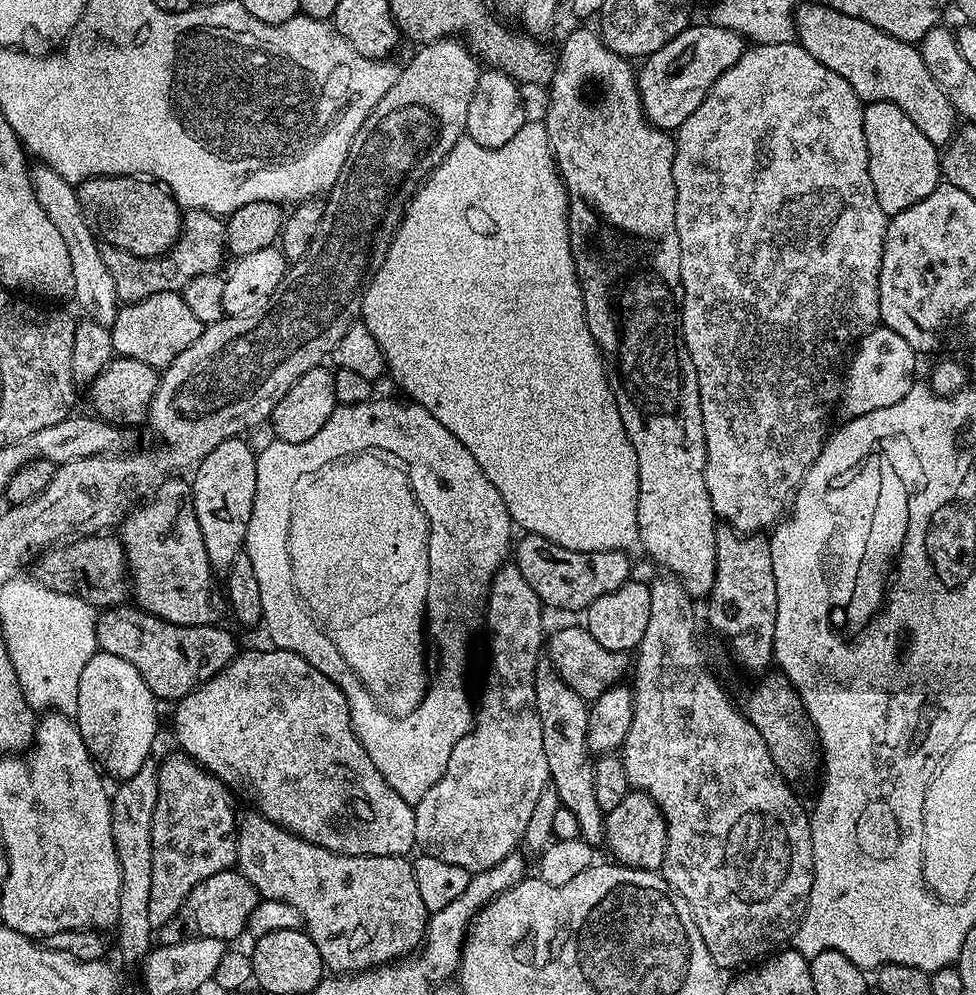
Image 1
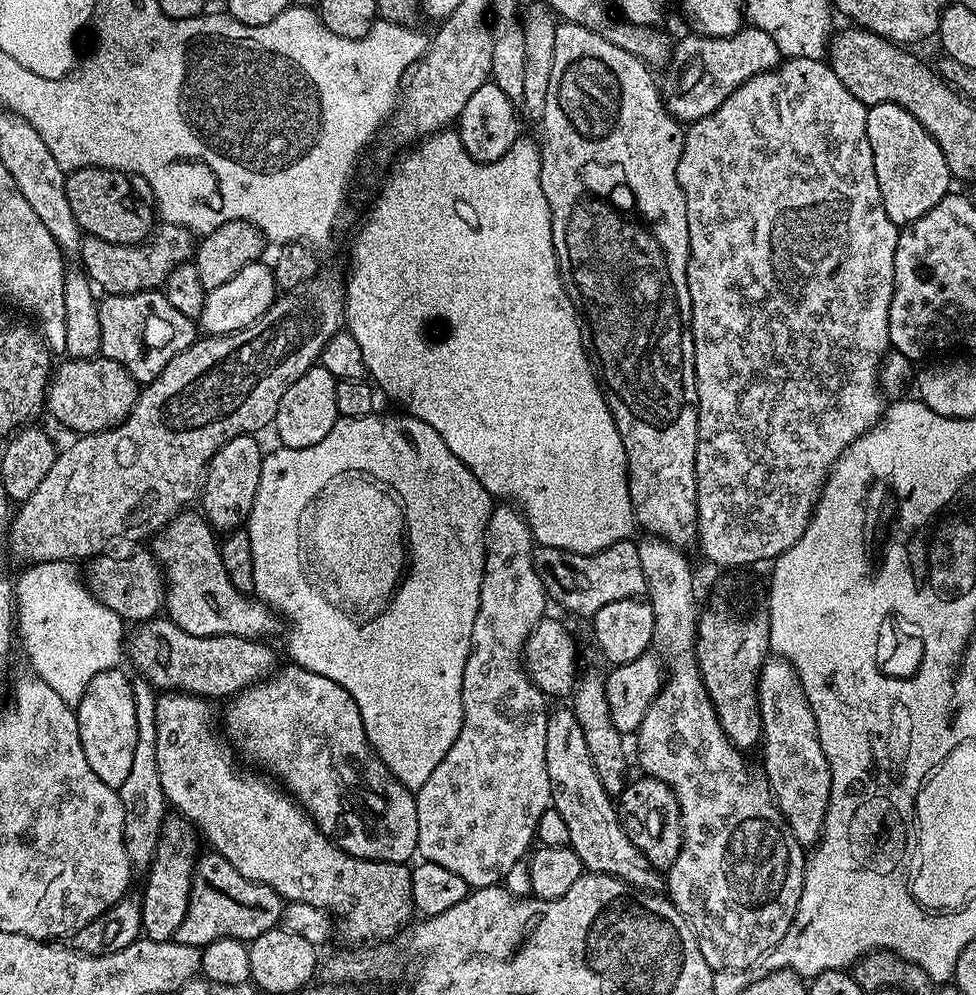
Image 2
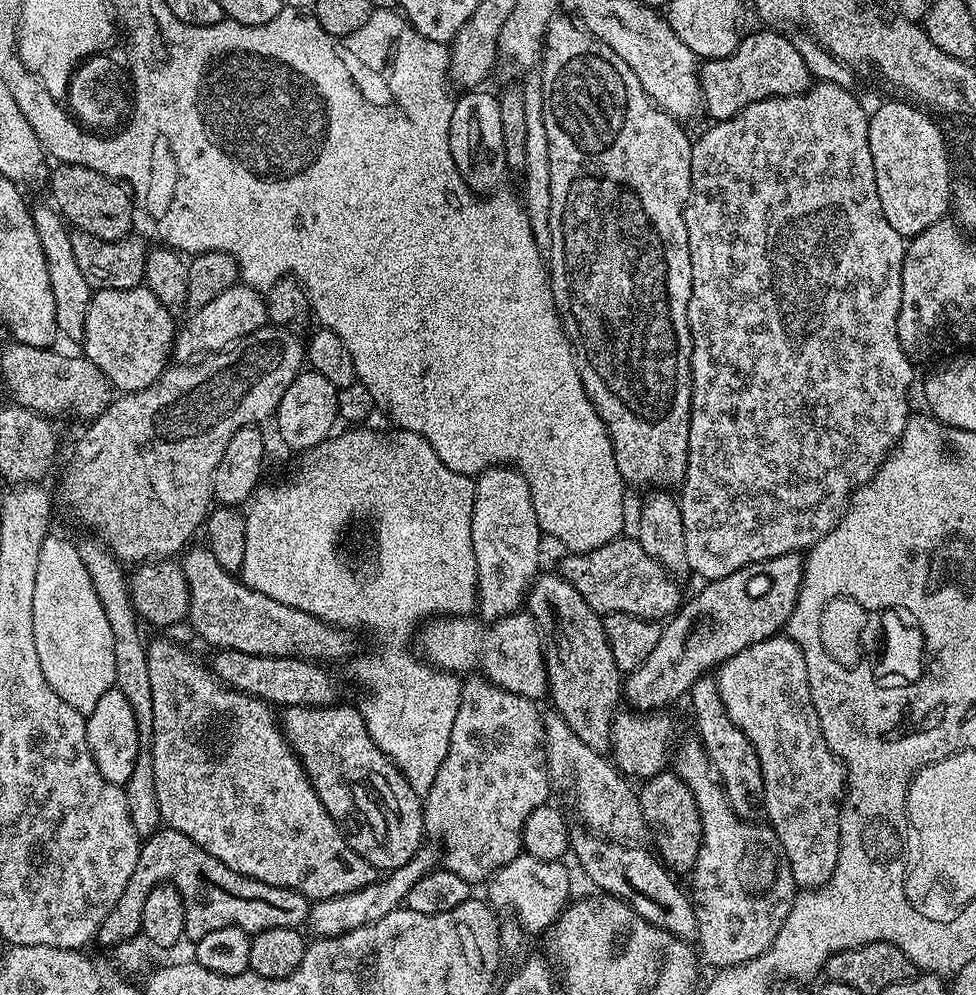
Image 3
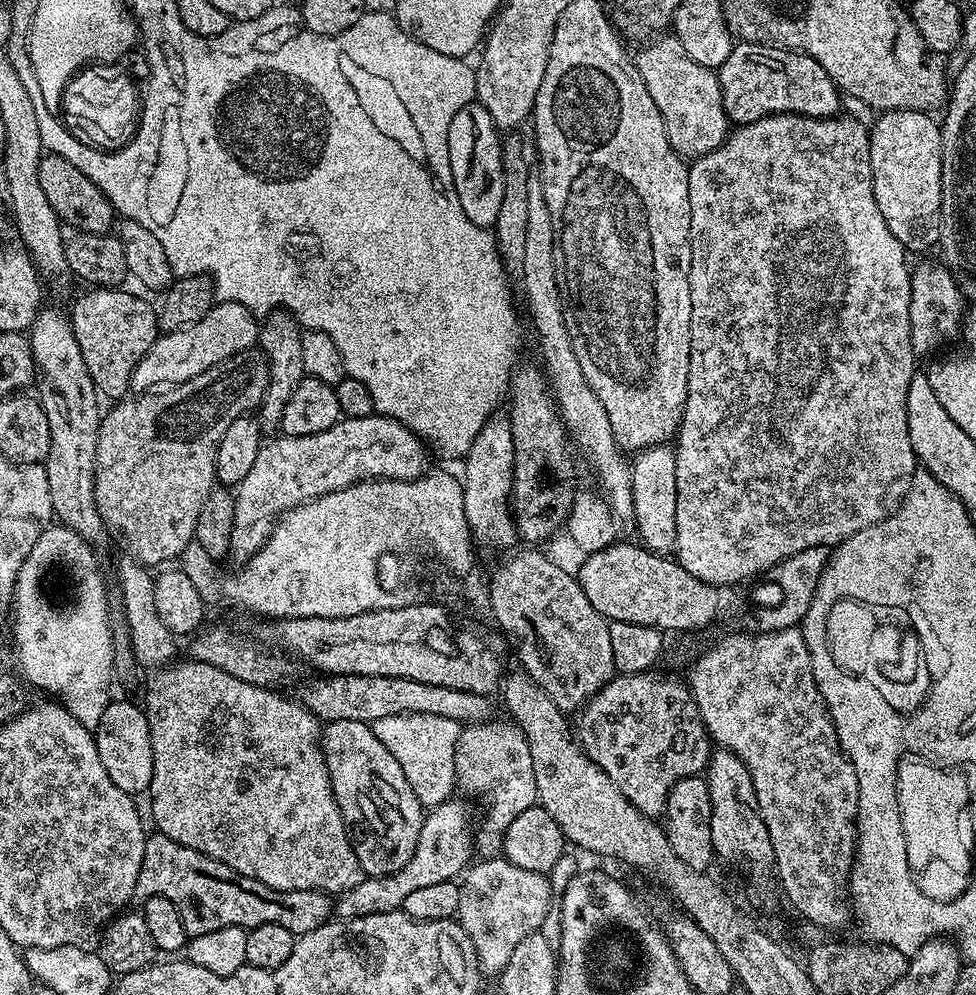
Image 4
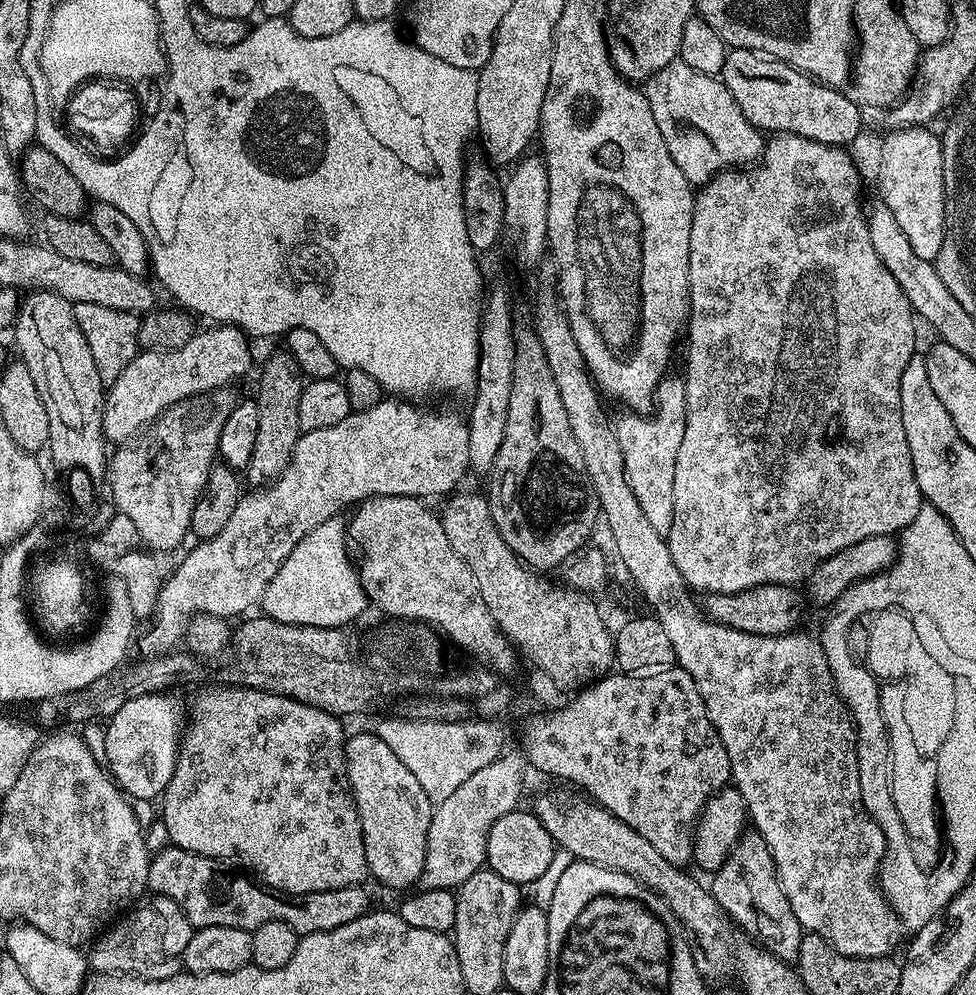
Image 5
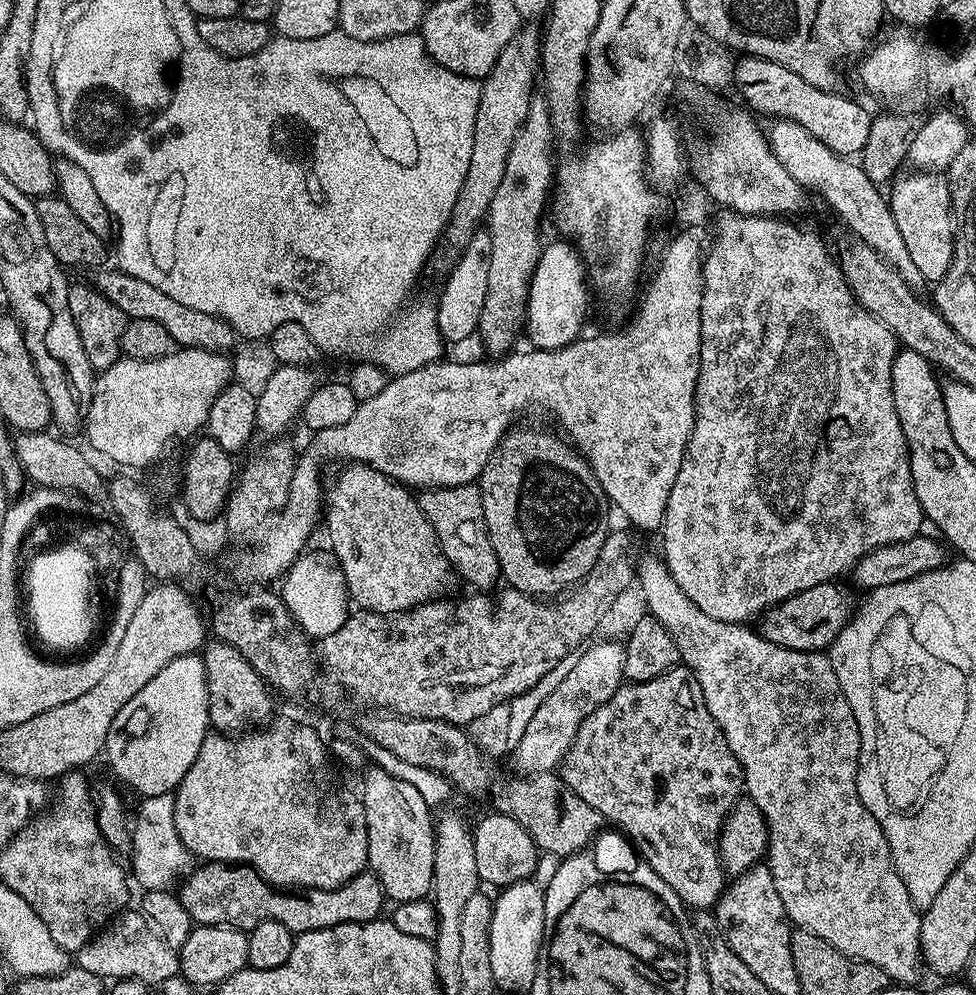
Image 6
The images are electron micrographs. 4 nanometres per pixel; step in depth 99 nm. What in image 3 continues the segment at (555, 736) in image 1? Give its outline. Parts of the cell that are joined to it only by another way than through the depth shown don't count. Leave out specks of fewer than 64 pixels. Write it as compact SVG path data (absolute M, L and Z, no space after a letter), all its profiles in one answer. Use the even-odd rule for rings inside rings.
M583 826L570 832L570 852L580 863L580 868L597 884L601 893L616 896L631 904L632 909L648 924L658 926L681 938L696 936L696 910L689 893L675 884L673 873L644 846L633 846L628 842L605 840Z

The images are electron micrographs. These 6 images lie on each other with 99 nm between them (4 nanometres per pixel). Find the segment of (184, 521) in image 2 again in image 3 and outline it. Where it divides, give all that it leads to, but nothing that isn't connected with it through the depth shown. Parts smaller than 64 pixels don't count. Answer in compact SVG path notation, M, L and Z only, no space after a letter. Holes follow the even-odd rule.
M207 546L189 547L183 553L182 567L192 595L186 617L187 623L192 623L193 630L206 643L213 644L213 649L238 650L242 654L258 654L259 656L298 656L301 660L313 662L344 659L347 661L357 651L357 649L355 650L356 640L352 637L355 635L351 631L334 624L327 624L326 621L320 620L306 610L298 610L294 606L286 606L282 602L274 602L274 598L266 598L266 594L246 587L233 573L218 566L218 562L214 562L214 554Z

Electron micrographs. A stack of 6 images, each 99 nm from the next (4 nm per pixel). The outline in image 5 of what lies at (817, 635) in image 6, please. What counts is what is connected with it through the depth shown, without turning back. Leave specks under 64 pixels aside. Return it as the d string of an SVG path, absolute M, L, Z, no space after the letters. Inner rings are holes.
M763 584L757 588L745 588L744 591L734 594L705 595L702 608L716 623L725 624L734 630L759 636L781 636L801 627L800 619L804 616L806 600L796 591L797 589L790 584Z

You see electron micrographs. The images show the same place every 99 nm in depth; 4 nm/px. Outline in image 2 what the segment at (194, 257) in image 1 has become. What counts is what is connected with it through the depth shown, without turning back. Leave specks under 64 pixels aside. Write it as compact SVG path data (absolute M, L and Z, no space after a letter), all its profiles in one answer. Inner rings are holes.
M161 223L149 235L148 239L140 241L139 244L115 244L106 242L97 236L85 235L80 242L79 255L84 256L83 271L97 289L105 288L103 291L109 296L129 296L139 292L150 292L163 289L170 274L179 264L189 263L194 256L194 233L188 228L180 228L177 224Z

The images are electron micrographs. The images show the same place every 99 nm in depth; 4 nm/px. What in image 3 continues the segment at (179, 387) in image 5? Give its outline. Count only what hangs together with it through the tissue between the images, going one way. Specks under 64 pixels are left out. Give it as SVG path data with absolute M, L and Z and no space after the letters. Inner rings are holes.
M237 282L222 290L222 294L214 298L214 302L206 302L206 306L195 309L191 315L176 333L174 356L180 362L191 361L201 354L222 352L269 323L265 297L257 289L243 282Z

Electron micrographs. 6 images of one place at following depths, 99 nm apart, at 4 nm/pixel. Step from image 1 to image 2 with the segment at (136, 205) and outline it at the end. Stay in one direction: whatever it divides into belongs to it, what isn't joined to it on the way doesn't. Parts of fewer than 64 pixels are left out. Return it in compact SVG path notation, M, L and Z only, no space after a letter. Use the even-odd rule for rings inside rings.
M73 168L65 175L66 202L70 202L81 233L115 244L139 244L148 239L154 228L153 209L149 201L147 204L132 193L128 180L125 173L111 168Z

